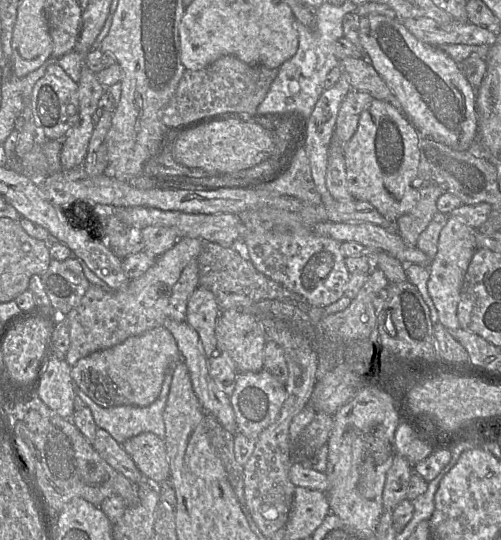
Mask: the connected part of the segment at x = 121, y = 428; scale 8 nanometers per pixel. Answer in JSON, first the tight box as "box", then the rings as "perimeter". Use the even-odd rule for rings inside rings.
{"box":[73,369,173,444],"perimeter":[[[173,369],[166,372],[160,394],[158,398],[149,406],[137,407],[130,405],[103,408],[97,405],[80,387],[73,381],[73,390],[75,395],[79,396],[84,404],[90,409],[97,428],[107,431],[119,444],[123,444],[128,439],[141,433],[150,432],[165,440],[165,424],[163,412],[169,396],[171,382],[173,378]]]}

